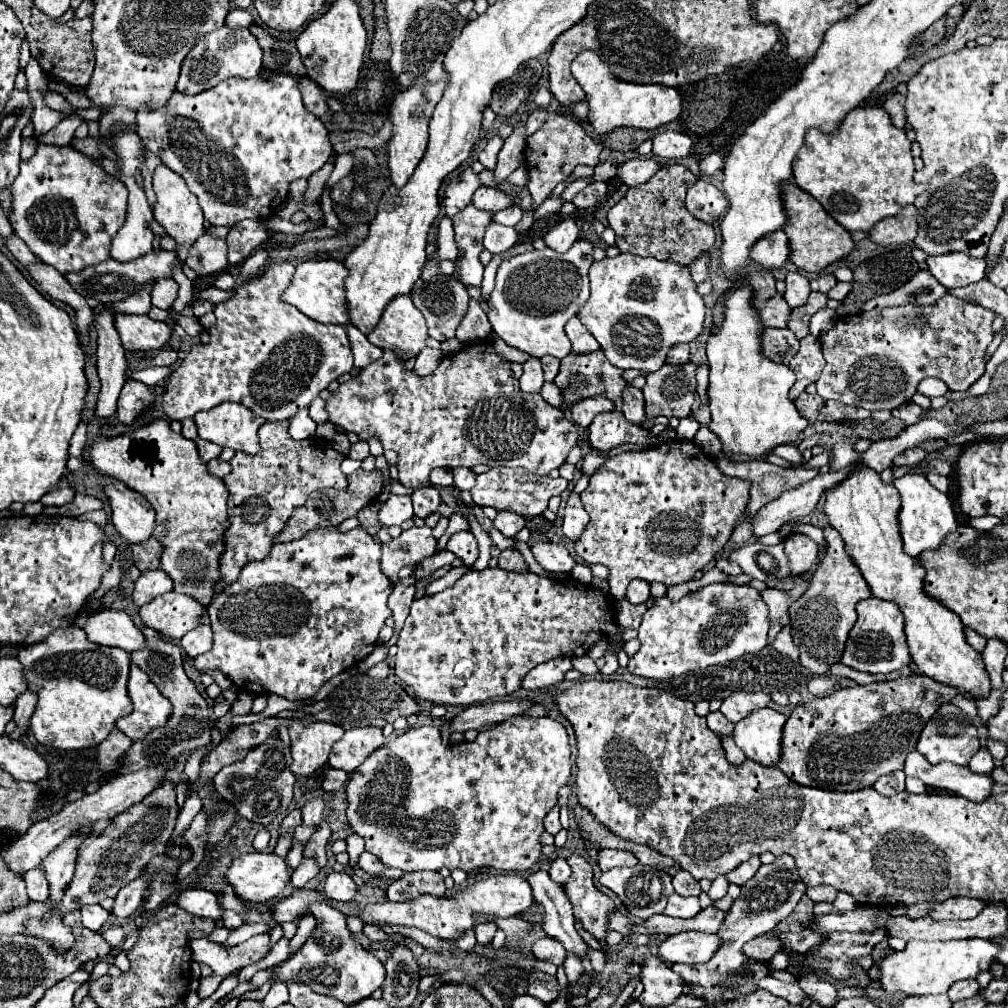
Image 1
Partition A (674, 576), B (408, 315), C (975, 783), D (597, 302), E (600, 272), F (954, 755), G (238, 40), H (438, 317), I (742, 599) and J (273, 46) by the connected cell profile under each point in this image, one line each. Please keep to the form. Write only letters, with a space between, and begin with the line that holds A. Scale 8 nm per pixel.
A
B
C
D E
F
G
H
I
J

